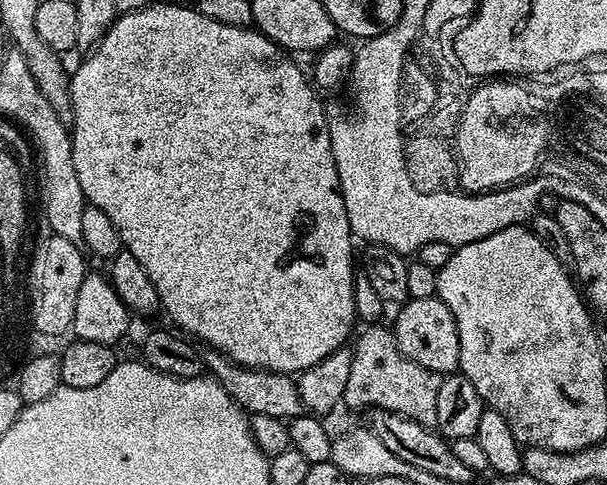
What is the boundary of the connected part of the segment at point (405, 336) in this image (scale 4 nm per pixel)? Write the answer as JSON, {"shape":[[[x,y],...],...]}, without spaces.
{"shape":[[[434,296],[427,299],[409,298],[398,310],[401,311],[398,312],[397,319],[391,322],[397,351],[438,376],[458,373],[459,328],[451,308],[447,308],[441,298]]]}

